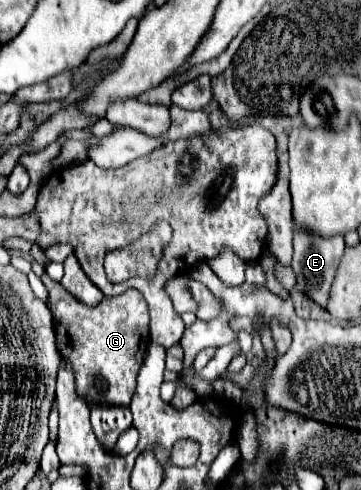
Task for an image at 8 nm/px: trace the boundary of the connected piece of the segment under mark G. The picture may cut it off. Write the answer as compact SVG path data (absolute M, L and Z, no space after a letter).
M46 273L42 275L42 283L48 289L46 305L48 305L52 319L54 319L56 347L58 347L62 359L70 361L70 367L72 367L72 373L74 373L74 383L76 383L76 395L82 397L82 399L90 397L90 403L98 403L98 405L128 407L130 399L134 395L138 367L142 367L142 353L146 351L148 341L150 341L150 335L148 335L148 305L142 299L142 295L138 291L130 289L130 291L118 295L118 297L102 299L98 305L90 307L90 305L84 305L82 301L74 299L68 291L64 291L64 287L60 283L54 283Z

